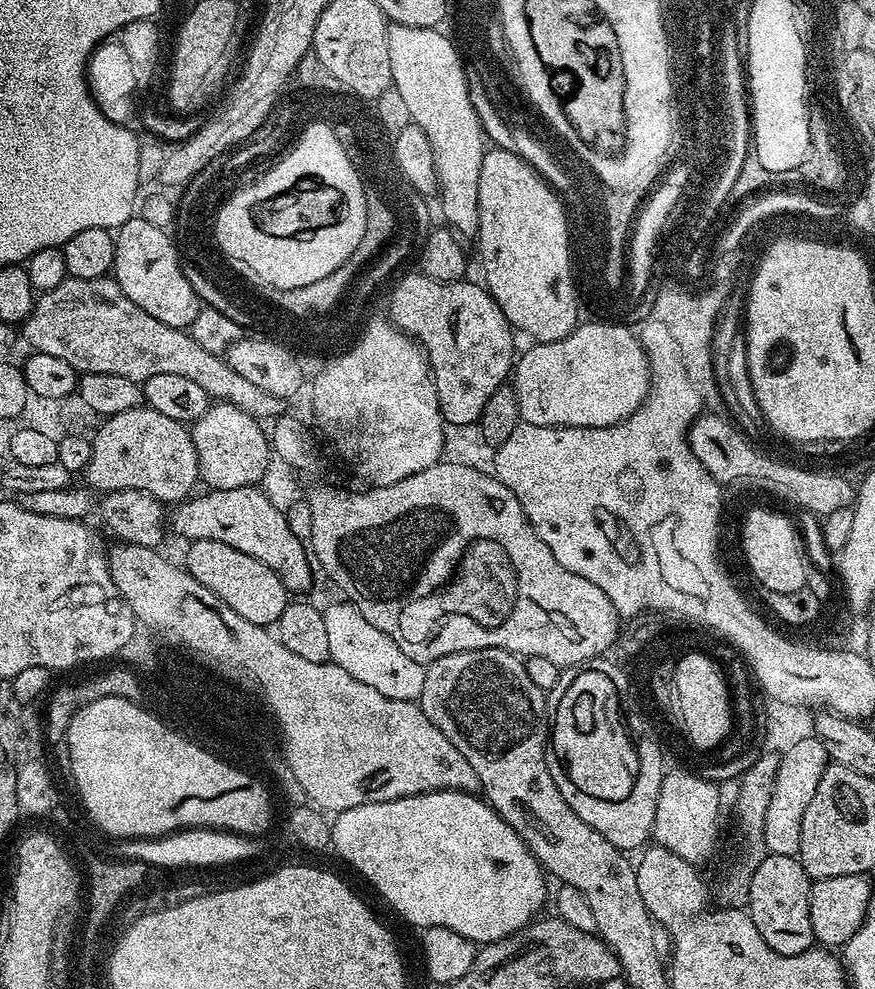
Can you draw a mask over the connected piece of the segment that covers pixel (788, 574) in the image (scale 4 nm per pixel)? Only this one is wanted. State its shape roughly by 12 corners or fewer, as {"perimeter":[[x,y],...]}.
{"perimeter":[[752,508],[742,533],[765,583],[806,588],[800,529],[772,508]]}

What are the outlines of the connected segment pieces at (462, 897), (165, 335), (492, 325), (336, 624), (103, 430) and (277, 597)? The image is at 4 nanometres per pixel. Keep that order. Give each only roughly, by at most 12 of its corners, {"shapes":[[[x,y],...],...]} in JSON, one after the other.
{"shapes":[[[470,792],[335,813],[331,847],[418,930],[476,946],[549,881]],[[108,276],[39,293],[32,352],[80,374],[179,374],[272,422],[288,400]],[[413,270],[387,315],[428,357],[445,425],[509,379],[514,329],[483,283]],[[353,604],[323,609],[331,663],[419,701],[425,665]],[[147,406],[101,419],[83,479],[99,494],[193,495],[185,425]],[[193,540],[183,567],[246,622],[275,625],[290,594],[270,566]]]}

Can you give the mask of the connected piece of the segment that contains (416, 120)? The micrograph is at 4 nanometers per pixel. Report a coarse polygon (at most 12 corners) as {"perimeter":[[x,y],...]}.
{"perimeter":[[388,25],[392,87],[432,147],[443,223],[478,230],[486,135],[436,28]]}

